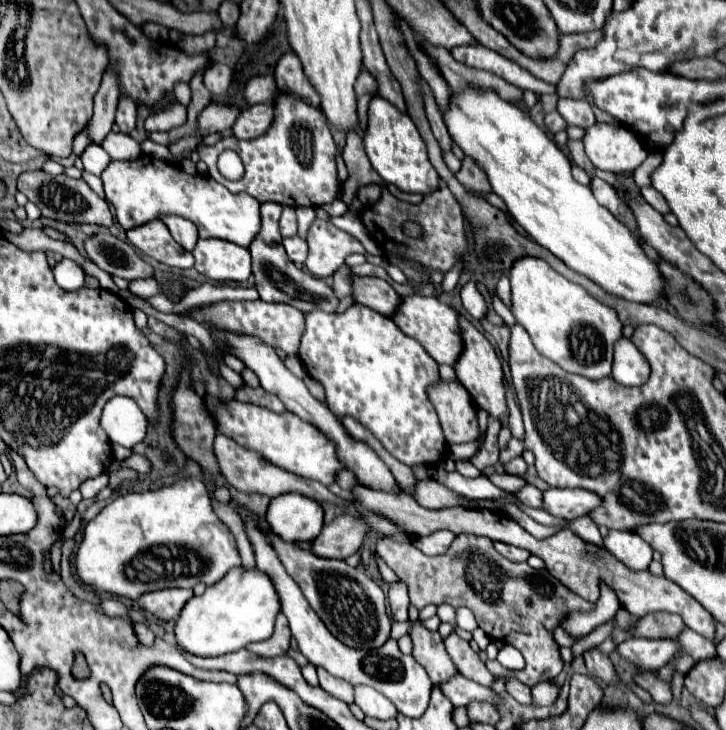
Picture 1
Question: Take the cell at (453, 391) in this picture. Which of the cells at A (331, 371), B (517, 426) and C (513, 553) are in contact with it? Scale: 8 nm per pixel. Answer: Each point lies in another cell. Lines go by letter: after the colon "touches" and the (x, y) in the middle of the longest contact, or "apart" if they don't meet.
A: touches (436, 411)
B: apart
C: apart

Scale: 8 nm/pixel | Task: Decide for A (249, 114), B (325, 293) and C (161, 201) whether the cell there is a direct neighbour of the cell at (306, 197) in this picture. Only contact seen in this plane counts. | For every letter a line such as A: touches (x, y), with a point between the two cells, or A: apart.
A: touches (261, 134)
B: touches (273, 201)
C: touches (232, 191)

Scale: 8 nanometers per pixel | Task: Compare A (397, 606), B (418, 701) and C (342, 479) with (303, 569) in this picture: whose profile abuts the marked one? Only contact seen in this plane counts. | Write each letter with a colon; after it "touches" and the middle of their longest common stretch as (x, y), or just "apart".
A: touches (386, 602)
B: touches (311, 606)
C: apart

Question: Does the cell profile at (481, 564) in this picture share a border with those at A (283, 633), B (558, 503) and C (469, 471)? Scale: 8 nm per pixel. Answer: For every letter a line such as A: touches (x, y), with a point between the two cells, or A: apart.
A: apart
B: apart
C: apart

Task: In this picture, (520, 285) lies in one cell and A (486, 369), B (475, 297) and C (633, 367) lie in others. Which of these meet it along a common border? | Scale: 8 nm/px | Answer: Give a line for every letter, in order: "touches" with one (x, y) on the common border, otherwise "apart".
A: apart
B: apart
C: touches (612, 355)

